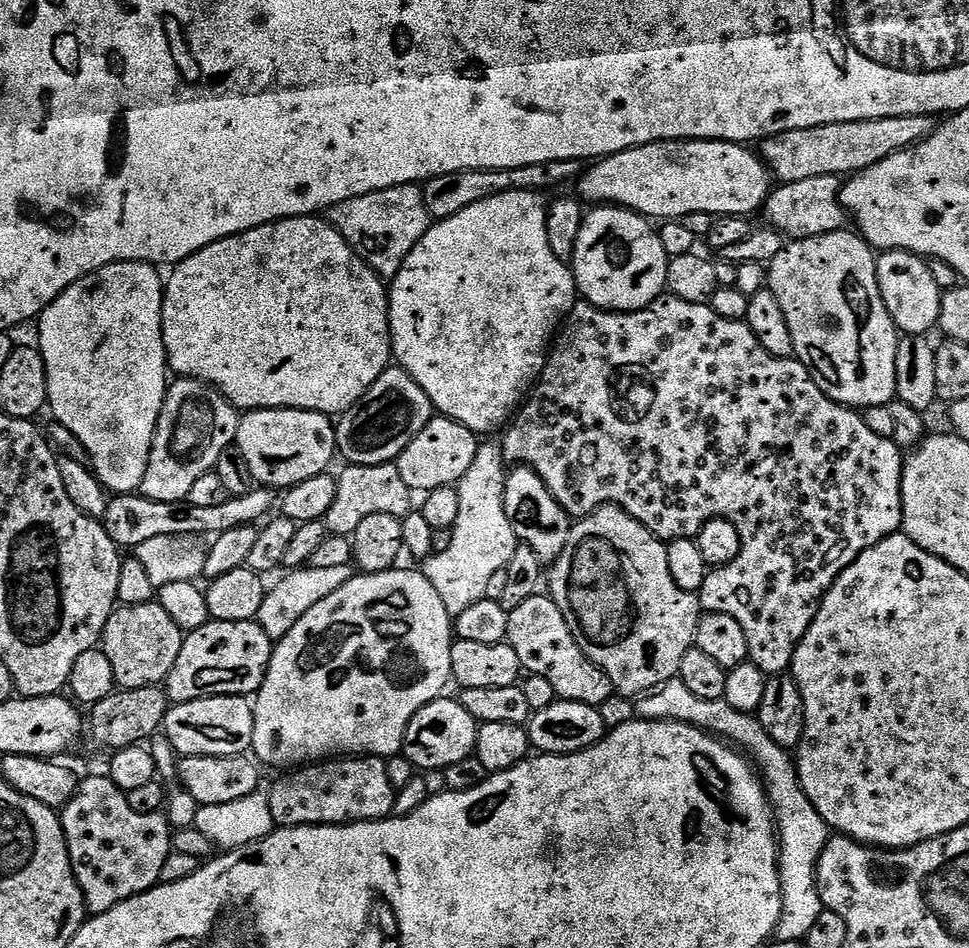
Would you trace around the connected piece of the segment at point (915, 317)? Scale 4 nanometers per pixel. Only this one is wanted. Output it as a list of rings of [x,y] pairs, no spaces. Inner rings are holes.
[[[880,252],[876,258],[876,269],[878,270],[878,290],[882,290],[882,302],[886,302],[886,310],[890,314],[890,318],[896,323],[897,329],[904,336],[922,336],[931,333],[931,328],[935,329],[940,322],[940,298],[942,291],[938,284],[934,282],[929,261],[925,257],[916,256],[913,252]]]

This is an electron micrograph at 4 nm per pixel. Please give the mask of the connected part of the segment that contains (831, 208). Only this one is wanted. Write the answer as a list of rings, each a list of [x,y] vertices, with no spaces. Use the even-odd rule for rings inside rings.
[[[823,176],[822,178],[806,178],[802,182],[790,182],[773,187],[768,200],[762,209],[762,216],[765,216],[767,227],[778,231],[789,241],[805,240],[806,238],[818,238],[822,234],[841,231],[849,223],[848,211],[840,205],[840,189],[842,187],[841,177]]]

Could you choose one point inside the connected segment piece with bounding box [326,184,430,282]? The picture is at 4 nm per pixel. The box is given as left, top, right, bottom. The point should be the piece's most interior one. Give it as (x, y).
(383, 227)

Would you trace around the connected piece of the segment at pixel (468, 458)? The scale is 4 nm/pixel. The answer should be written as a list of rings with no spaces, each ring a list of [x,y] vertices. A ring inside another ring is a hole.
[[[433,415],[422,434],[402,450],[402,454],[394,461],[398,474],[402,474],[402,482],[416,494],[427,494],[439,488],[451,488],[459,485],[461,478],[470,470],[470,462],[474,462],[474,454],[478,447],[477,433],[466,426],[449,420],[447,416]]]

